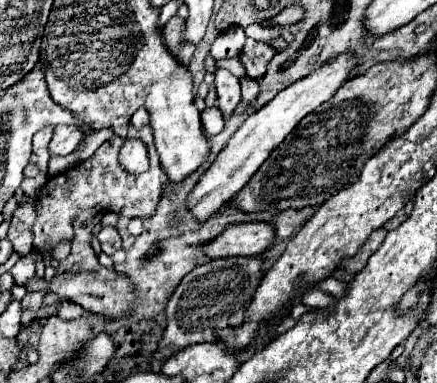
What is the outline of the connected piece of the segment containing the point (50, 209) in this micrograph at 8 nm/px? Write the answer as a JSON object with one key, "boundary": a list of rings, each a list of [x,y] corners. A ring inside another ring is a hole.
{"boundary":[[[129,124],[129,138],[137,138],[147,146],[147,156],[149,156],[149,170],[143,174],[129,174],[121,166],[109,166],[109,156],[117,156],[123,138],[111,136],[107,142],[101,144],[101,148],[85,162],[69,168],[63,174],[57,174],[49,178],[49,182],[43,186],[35,200],[35,210],[37,210],[37,220],[33,224],[33,248],[43,250],[43,248],[55,248],[63,240],[73,240],[73,218],[77,212],[87,210],[87,208],[97,208],[103,212],[115,212],[121,216],[129,218],[149,218],[155,214],[155,208],[161,200],[161,164],[159,164],[159,154],[153,144],[153,132],[151,126],[145,126],[143,130],[135,130]]]}

